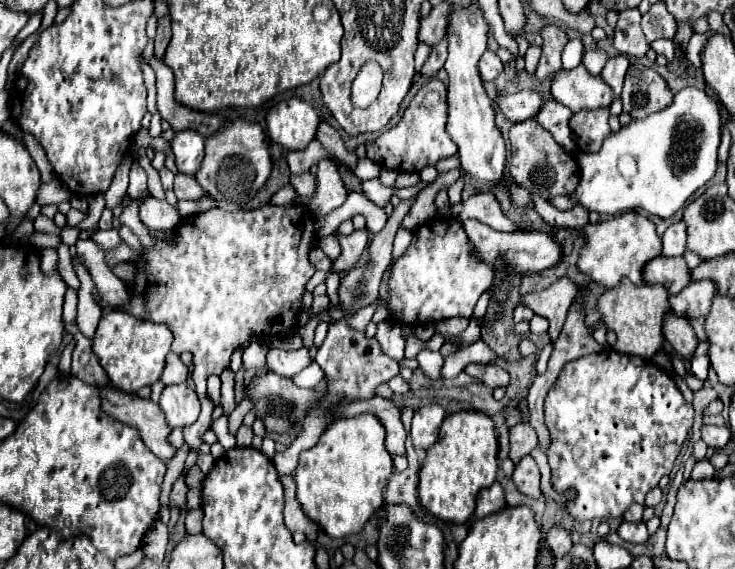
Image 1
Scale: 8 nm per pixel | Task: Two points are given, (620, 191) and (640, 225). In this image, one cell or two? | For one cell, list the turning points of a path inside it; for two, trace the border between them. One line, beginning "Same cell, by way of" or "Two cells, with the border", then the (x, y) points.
Two cells, with the border (605, 217), (613, 217), (617, 214), (626, 211), (639, 211)

